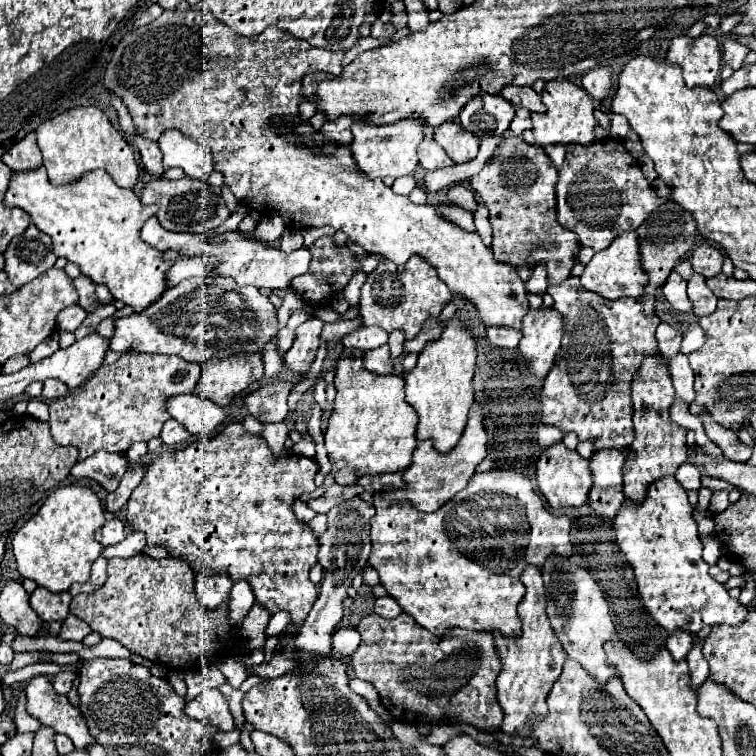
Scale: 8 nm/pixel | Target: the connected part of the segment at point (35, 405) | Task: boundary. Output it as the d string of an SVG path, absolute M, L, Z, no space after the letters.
M38 399L32 400L33 401L29 401L27 404L26 413L37 420L47 422L49 419L49 405Z

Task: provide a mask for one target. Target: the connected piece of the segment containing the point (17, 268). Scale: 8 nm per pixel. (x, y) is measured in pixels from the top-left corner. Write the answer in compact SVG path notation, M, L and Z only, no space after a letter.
M30 224L24 234L16 236L12 244L8 244L8 248L4 250L4 258L4 272L16 288L28 284L36 276L52 268L56 262L52 240L34 224Z

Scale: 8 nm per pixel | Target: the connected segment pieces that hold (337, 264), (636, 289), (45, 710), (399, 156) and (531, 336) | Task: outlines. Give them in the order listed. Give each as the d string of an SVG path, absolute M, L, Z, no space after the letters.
M320 238L316 240L316 244L310 246L310 252L312 252L312 264L310 264L310 272L304 274L304 276L298 276L292 280L292 288L302 296L304 302L308 304L324 304L324 302L332 302L332 298L338 294L338 290L342 290L350 276L362 268L364 272L372 272L372 268L376 268L376 264L380 260L384 260L382 256L378 254L368 254L366 260L362 260L362 264L358 264L354 260L354 254L348 250L348 248L336 248L334 246L334 240L332 238Z
M636 230L620 234L616 240L612 240L612 244L606 250L596 252L594 258L586 264L586 268L580 276L580 284L582 284L582 288L596 292L608 300L618 300L624 296L640 298L644 288L648 286L648 276L646 276L644 268L640 268L640 248L638 248L638 240L636 240Z
M36 676L22 688L14 690L26 694L28 714L32 714L44 726L50 726L58 734L66 734L76 748L86 748L94 742L80 710L74 708L66 696L56 694L46 676Z
M410 116L408 120L398 120L396 124L384 124L384 126L368 124L368 120L356 120L352 124L354 140L352 140L350 148L352 148L358 168L366 176L400 178L400 176L412 174L414 168L418 166L416 150L418 150L418 142L426 138L426 132L430 132L430 128L424 124L424 120L420 120L420 116Z
M536 308L530 310L522 320L522 340L518 350L524 360L530 362L532 376L544 378L556 358L560 340L564 334L564 320L554 308Z

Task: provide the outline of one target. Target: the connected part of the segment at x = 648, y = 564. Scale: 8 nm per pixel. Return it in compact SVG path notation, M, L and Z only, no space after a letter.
M664 476L650 484L642 502L624 500L612 520L616 542L634 568L644 606L666 632L682 628L696 634L704 626L740 626L750 608L730 598L726 588L710 578L708 564L702 560L702 542L692 512L694 508L682 484L674 476Z

